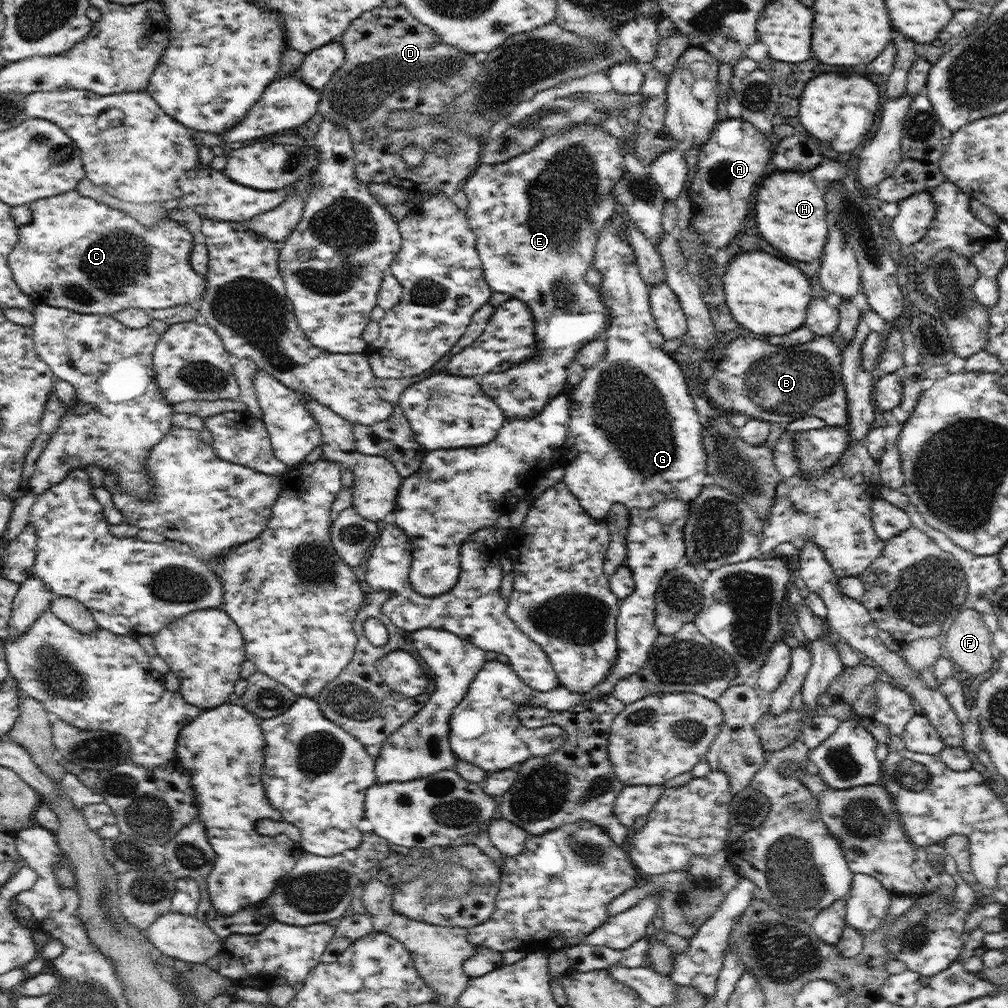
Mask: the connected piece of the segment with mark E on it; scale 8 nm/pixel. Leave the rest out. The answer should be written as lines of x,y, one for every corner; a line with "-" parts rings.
598,110
596,115
593,115
593,118
589,118
584,122
571,124
569,130
563,130
563,132
559,132
554,136
544,137
532,150
518,154
517,157
511,158
509,161
496,165
481,163
475,170
475,173
463,183
463,191
469,200
468,208
464,211
467,213
469,227
476,235
476,248
483,267
486,283
490,285
490,289
493,292
502,292
503,294
508,294
510,297
524,302
530,308
535,320
538,355
534,355
527,361
516,363
502,372
486,373
482,382
479,383
486,397
490,397
507,417
530,417
534,420
537,414
540,414
540,412
546,408
546,404
548,404
550,400
554,400
554,398
558,397
558,394
562,394
562,392
568,388
567,368
569,362
575,358
578,350
588,344
588,342
603,338
606,330
608,330
608,324
610,324
609,311
606,309
606,305
602,303
600,285
592,286
584,281
586,272
594,264
593,258
599,232
619,209
618,202
613,195
613,188
618,184
619,180
623,178
626,172
626,168
624,167
624,152
620,152
620,146
618,145
619,139
600,125
600,123
604,122
608,117
608,111

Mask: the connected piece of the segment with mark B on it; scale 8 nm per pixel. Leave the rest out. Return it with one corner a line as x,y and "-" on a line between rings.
736,336
724,350
724,356
716,362
715,372
702,386
705,396
725,413
740,413
750,418
784,426
804,418
817,416
831,427
844,427
848,418
846,389
841,375
843,351
832,336
818,336
800,346
774,346
767,340
752,336

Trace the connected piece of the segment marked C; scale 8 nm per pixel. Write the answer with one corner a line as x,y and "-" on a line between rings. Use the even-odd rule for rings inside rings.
76,189
57,194
50,198
35,200
29,204
29,207
31,210
31,221
19,226
18,242
8,255
8,267
12,271
12,277
17,283
19,290
32,299
35,307
46,304
47,306
66,308
82,314
106,314
111,316
127,308
156,310
157,308
170,308
180,305
192,305
196,309
200,307
202,297
206,294
206,280
204,277
196,274
192,266
190,266
190,253
197,240
187,229
187,226
184,226
181,222
176,222
170,217
164,217
154,226
143,226
141,222
132,218
127,212
112,208
110,205
98,202
92,198
82,196

